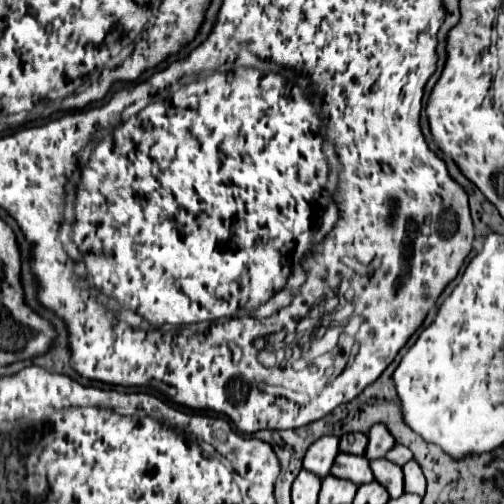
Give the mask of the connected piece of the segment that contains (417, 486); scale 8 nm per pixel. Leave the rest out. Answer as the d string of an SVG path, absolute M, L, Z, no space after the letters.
M410 460L402 470L404 470L404 490L410 492L410 494L424 496L426 478L424 478L418 462L412 462L412 460Z

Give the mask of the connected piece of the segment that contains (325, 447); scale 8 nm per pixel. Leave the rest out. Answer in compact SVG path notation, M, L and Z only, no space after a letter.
M326 436L314 442L306 456L304 456L304 470L316 474L320 480L324 480L334 464L334 458L338 456L338 438L336 436Z

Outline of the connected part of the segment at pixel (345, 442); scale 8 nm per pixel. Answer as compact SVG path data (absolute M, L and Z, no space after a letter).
M362 432L344 434L340 438L340 452L354 454L354 456L362 456L366 452L366 444L368 444L368 436L362 434Z

